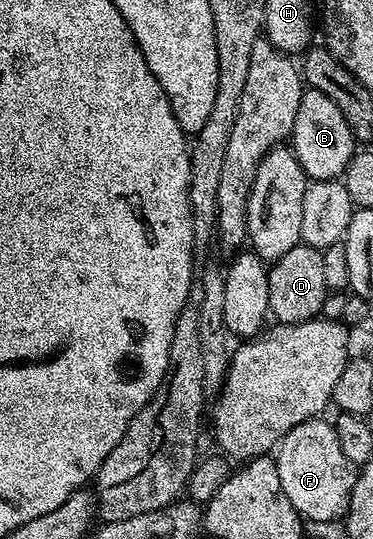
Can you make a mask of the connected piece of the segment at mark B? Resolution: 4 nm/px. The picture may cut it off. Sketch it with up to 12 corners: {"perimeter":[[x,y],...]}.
{"perimeter":[[303,89],[292,149],[307,179],[338,180],[354,133],[324,92]]}

